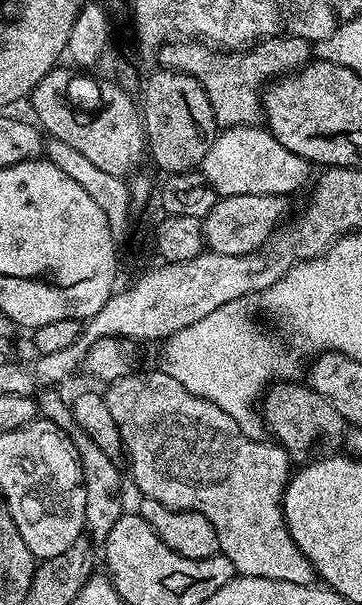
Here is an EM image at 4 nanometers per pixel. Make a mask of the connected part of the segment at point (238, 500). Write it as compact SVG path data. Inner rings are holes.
M134 371L112 382L106 389L109 390L104 390L103 400L107 411L111 411L111 419L115 419L119 441L125 444L125 453L129 456L129 473L141 497L150 497L172 509L203 515L211 522L211 527L215 527L215 535L223 537L223 547L227 547L225 553L239 553L235 551L235 545L247 543L253 529L257 533L261 525L261 545L267 545L267 561L269 557L300 555L301 549L293 542L285 525L283 502L285 486L291 476L291 458L282 445L269 439L256 441L248 437L241 430L244 429L242 422L231 419L231 415L215 407L215 403L187 391L183 383L179 383L179 379L167 371Z

